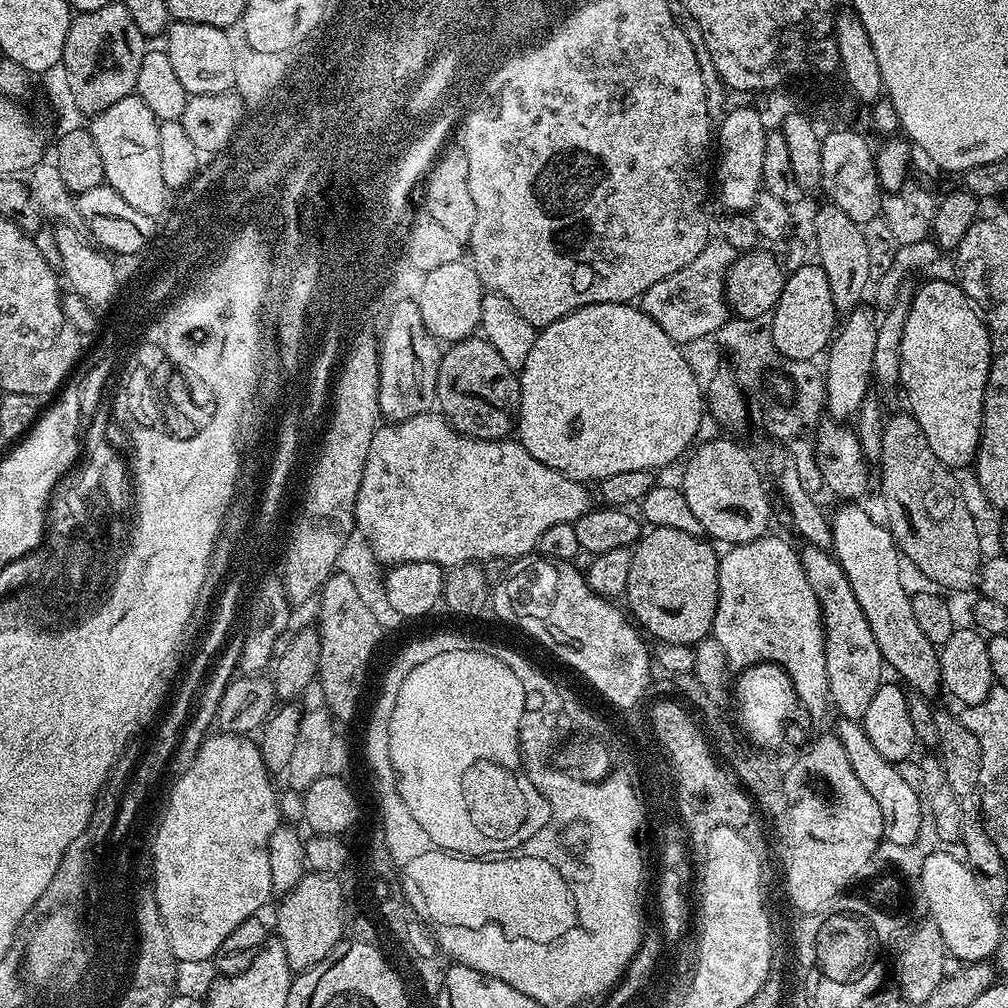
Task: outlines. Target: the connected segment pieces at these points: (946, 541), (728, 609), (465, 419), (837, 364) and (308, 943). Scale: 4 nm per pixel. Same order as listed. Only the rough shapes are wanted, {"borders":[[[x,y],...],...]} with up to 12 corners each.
{"borders":[[[888,416],[880,496],[903,559],[940,590],[980,574],[953,469]],[[780,536],[720,556],[711,635],[829,711],[824,619]],[[483,335],[443,349],[436,404],[464,436],[502,440],[520,377]],[[847,313],[823,361],[827,415],[856,416],[873,383],[877,317]],[[335,875],[279,897],[274,932],[299,974],[338,942]]]}

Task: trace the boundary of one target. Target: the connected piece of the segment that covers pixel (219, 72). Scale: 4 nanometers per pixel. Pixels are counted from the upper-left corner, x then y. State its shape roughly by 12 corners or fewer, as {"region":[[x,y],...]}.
{"region":[[169,23],[166,51],[194,96],[235,89],[238,57],[223,28]]}

